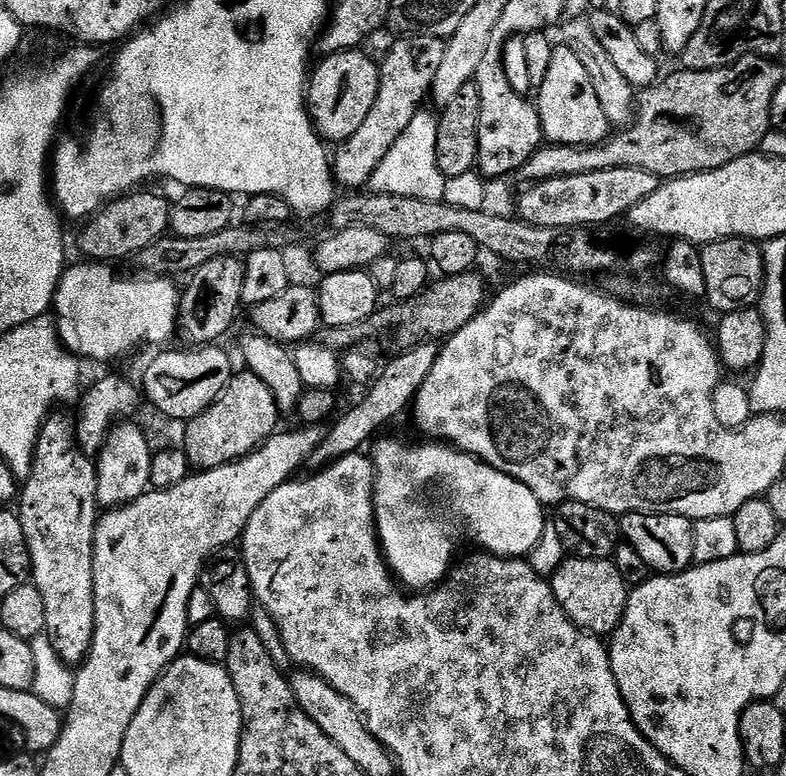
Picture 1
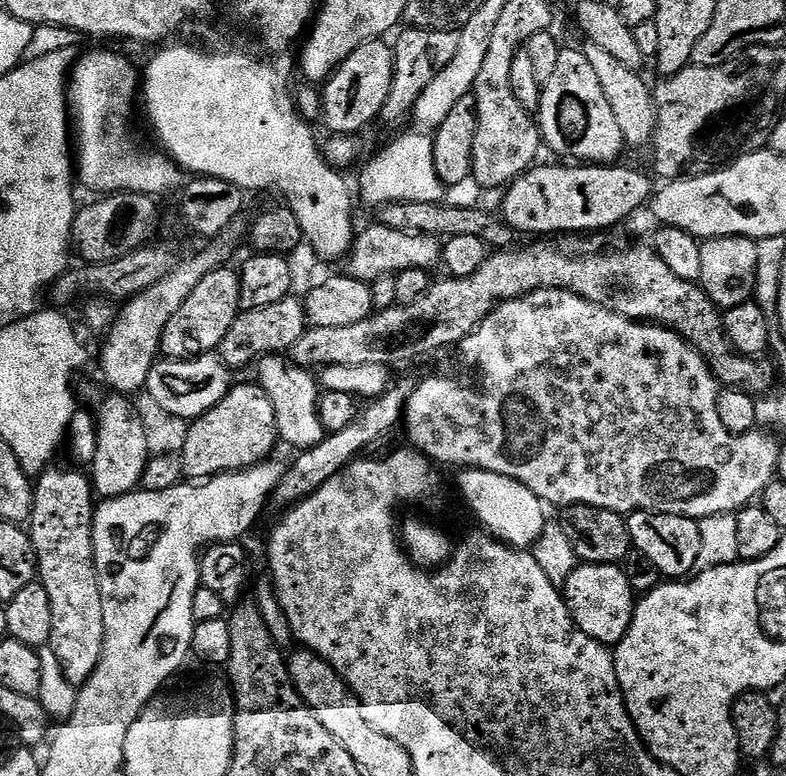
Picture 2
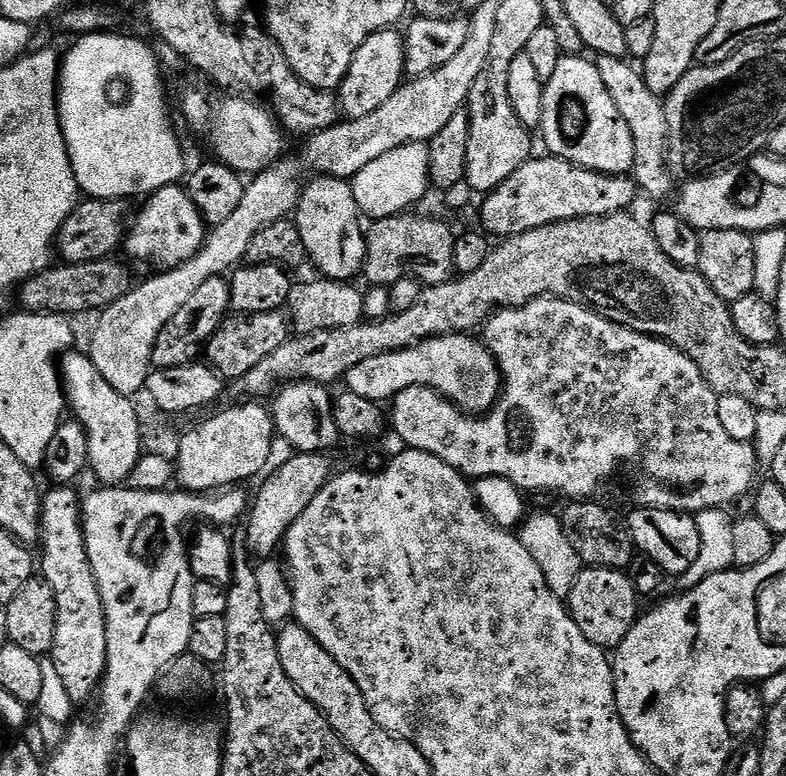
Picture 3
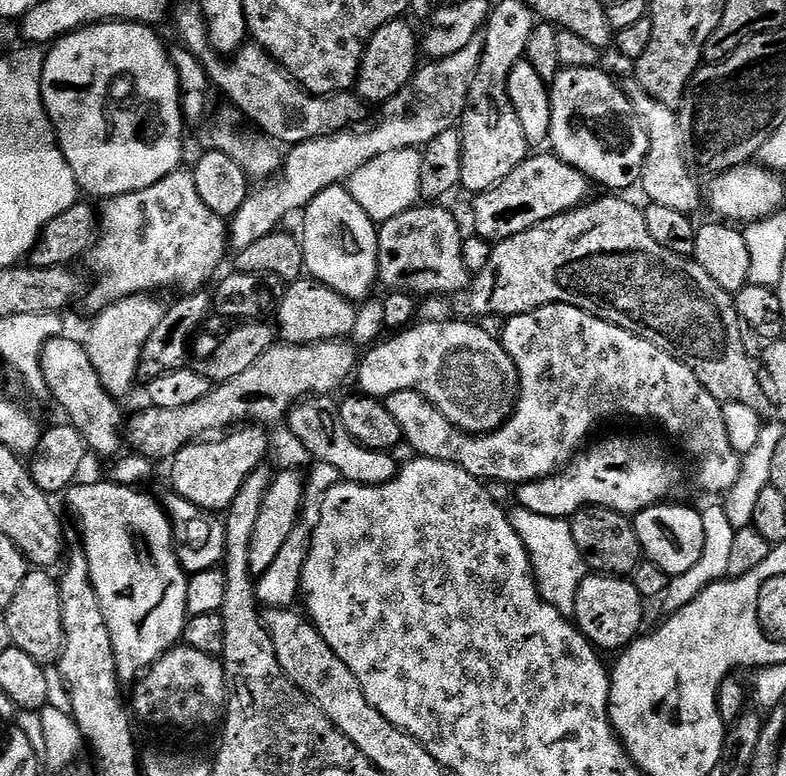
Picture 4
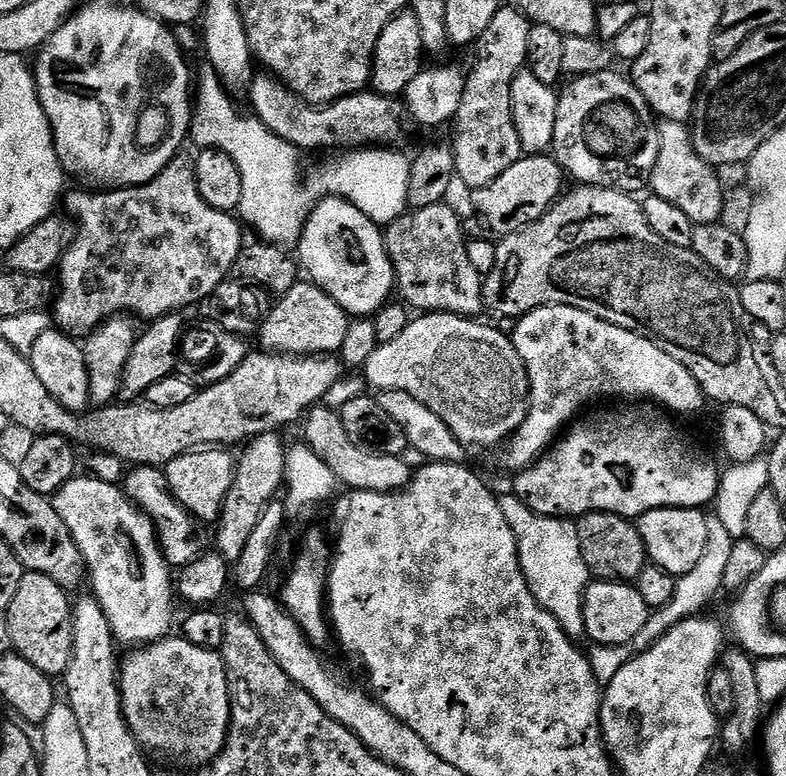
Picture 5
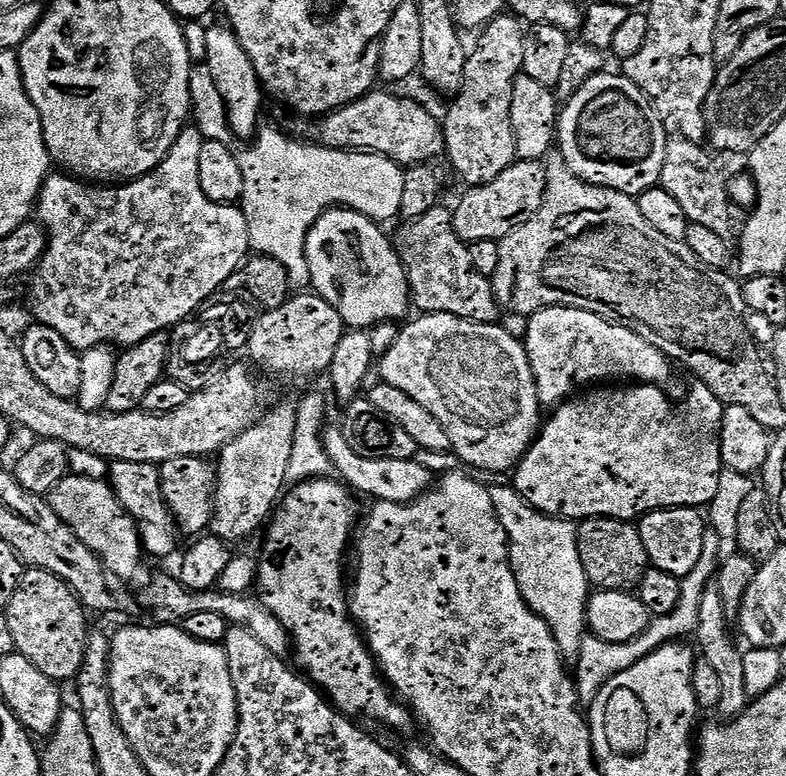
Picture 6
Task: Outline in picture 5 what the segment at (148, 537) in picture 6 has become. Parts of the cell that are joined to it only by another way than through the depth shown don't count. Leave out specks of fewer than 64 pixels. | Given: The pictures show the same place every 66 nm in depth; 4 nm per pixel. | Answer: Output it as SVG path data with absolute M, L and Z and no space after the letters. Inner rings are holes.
M137 464L129 467L122 487L128 499L152 519L152 524L156 528L156 538L160 541L160 549L169 568L179 570L190 566L190 562L194 562L209 551L209 537L207 540L206 537L200 536L201 525L181 506L178 498L172 496L163 467L154 464Z

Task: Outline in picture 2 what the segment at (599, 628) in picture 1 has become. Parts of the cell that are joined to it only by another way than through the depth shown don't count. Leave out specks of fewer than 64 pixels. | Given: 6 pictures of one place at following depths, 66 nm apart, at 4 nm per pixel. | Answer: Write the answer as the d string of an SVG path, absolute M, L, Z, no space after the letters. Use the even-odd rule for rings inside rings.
M581 563L572 571L570 578L566 578L562 595L572 621L576 623L578 630L582 630L582 634L605 646L615 646L628 633L637 597L621 565Z

